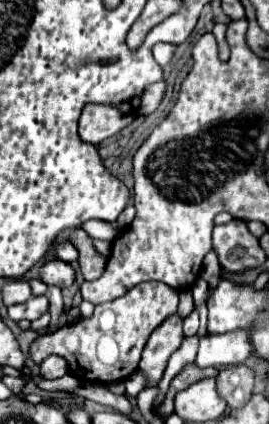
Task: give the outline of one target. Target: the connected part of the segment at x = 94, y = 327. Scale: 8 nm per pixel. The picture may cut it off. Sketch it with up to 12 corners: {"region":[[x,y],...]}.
{"region":[[161,281],[97,305],[35,339],[33,361],[55,353],[93,383],[137,369],[153,329],[179,295]]}

